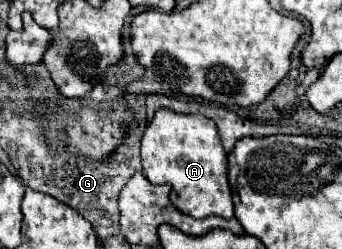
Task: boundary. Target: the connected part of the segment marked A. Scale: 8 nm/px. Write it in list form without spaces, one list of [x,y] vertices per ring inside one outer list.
[[[158,109],[154,113],[154,119],[146,125],[142,135],[142,173],[150,183],[168,183],[172,187],[170,201],[172,205],[194,219],[204,219],[210,215],[232,219],[234,217],[234,203],[232,203],[232,191],[228,187],[226,179],[226,151],[220,145],[220,137],[216,131],[216,125],[212,119],[204,115],[182,115],[166,109]]]

